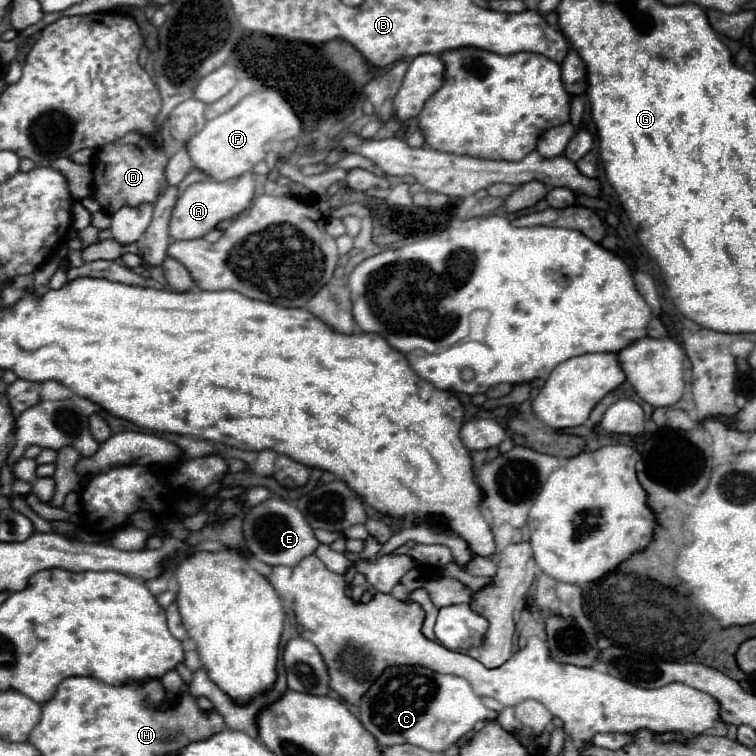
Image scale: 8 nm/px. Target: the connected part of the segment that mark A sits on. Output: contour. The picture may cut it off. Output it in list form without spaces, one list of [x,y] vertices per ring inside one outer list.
[[[246,172],[246,174],[242,174],[234,180],[226,180],[226,182],[204,180],[204,182],[196,182],[192,186],[188,186],[180,194],[178,204],[174,206],[172,220],[170,220],[170,238],[172,240],[202,238],[210,230],[214,230],[222,220],[230,220],[230,218],[242,214],[250,206],[254,192],[256,192],[256,182],[254,182],[252,172]]]

